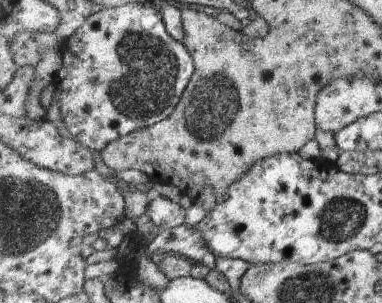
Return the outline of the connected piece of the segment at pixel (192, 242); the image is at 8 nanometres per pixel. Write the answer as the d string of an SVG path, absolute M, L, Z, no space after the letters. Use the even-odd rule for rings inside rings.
M187 225L160 230L155 239L146 246L148 257L156 252L176 253L191 259L195 264L200 263L210 270L216 269L216 262L218 262L218 257L204 246L201 235L195 228Z

